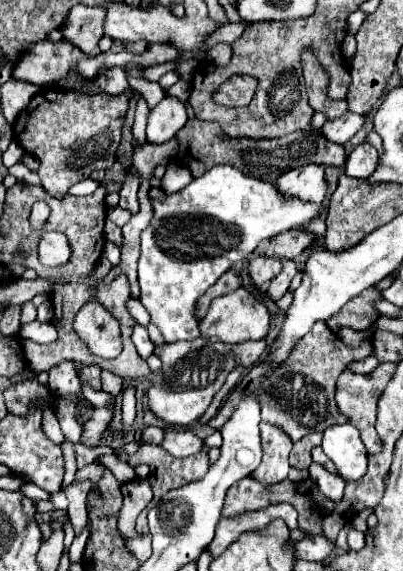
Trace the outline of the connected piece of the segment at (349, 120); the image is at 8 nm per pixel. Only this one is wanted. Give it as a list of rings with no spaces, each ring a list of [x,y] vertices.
[[[347,111],[343,117],[333,119],[333,121],[327,121],[327,123],[321,127],[321,133],[323,133],[327,139],[335,141],[335,143],[345,143],[345,141],[349,141],[363,125],[365,125],[365,115]]]

